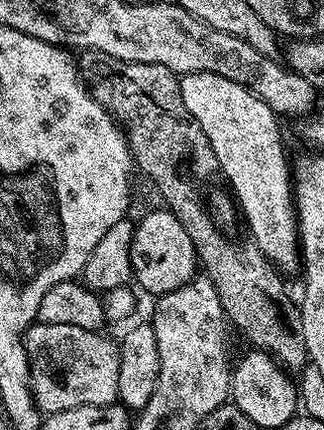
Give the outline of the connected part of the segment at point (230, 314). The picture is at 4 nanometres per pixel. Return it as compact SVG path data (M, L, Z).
M84 50L83 56L78 56L77 66L80 76L100 105L112 115L123 128L127 136L127 144L131 149L134 166L147 174L147 179L159 190L166 206L185 225L185 233L195 246L196 260L205 270L205 278L211 282L213 289L217 289L217 297L223 306L226 322L235 327L251 342L252 348L266 351L272 355L280 367L291 373L302 372L308 366L307 350L305 349L305 329L303 328L303 312L300 304L291 300L287 287L283 284L284 276L277 270L275 264L269 262L256 249L254 242L238 243L230 239L228 232L211 218L208 207L208 194L204 193L207 183L217 177L219 166L215 160L213 149L195 118L185 109L185 101L181 99L179 88L180 76L175 75L165 65L145 65L133 61L121 61L117 57L109 57L109 53Z

